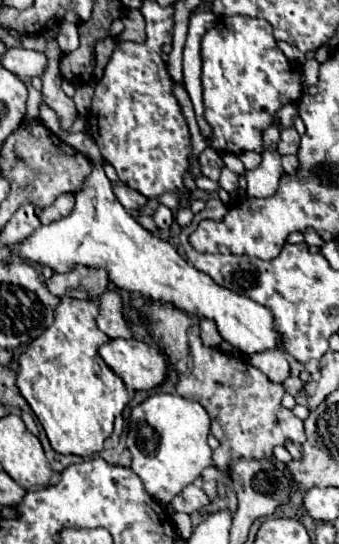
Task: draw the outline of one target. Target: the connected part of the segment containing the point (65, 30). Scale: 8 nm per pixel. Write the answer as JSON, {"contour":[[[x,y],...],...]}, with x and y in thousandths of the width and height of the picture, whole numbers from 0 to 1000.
{"contour":[[[180,37],[174,44],[174,63],[168,63],[168,77],[174,77],[174,88],[186,96],[209,96],[233,85],[233,66],[227,66],[227,48],[215,40],[198,40],[198,37]]]}

